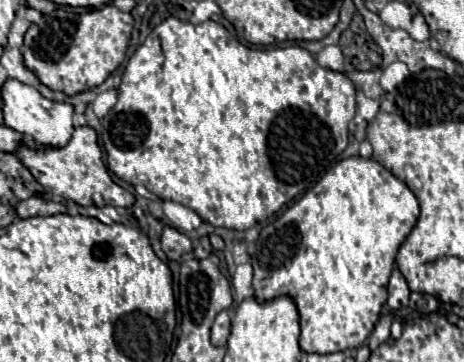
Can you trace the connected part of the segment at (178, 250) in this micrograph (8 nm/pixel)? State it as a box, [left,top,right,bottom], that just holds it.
[160,226,194,260]

